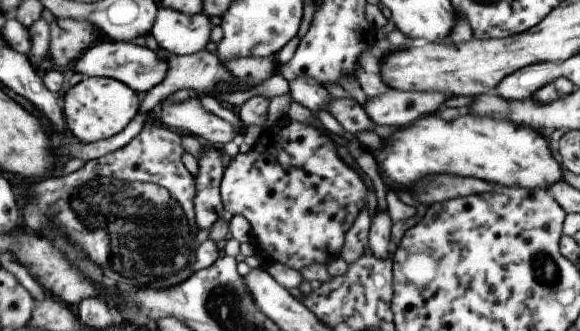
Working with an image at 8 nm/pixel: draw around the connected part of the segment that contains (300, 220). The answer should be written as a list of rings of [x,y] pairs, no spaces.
[[[318,117],[314,118],[313,125],[286,119],[266,127],[265,136],[261,137],[252,149],[246,153],[240,152],[229,161],[228,165],[225,165],[220,188],[225,211],[230,212],[233,216],[245,217],[252,226],[252,244],[256,247],[258,253],[269,262],[278,262],[298,271],[311,263],[322,263],[328,267],[332,261],[340,258],[341,249],[344,245],[344,234],[356,221],[356,217],[363,206],[364,197],[367,196],[366,185],[364,185],[362,178],[338,155],[336,143],[325,132],[326,129],[320,127],[321,122]]]

